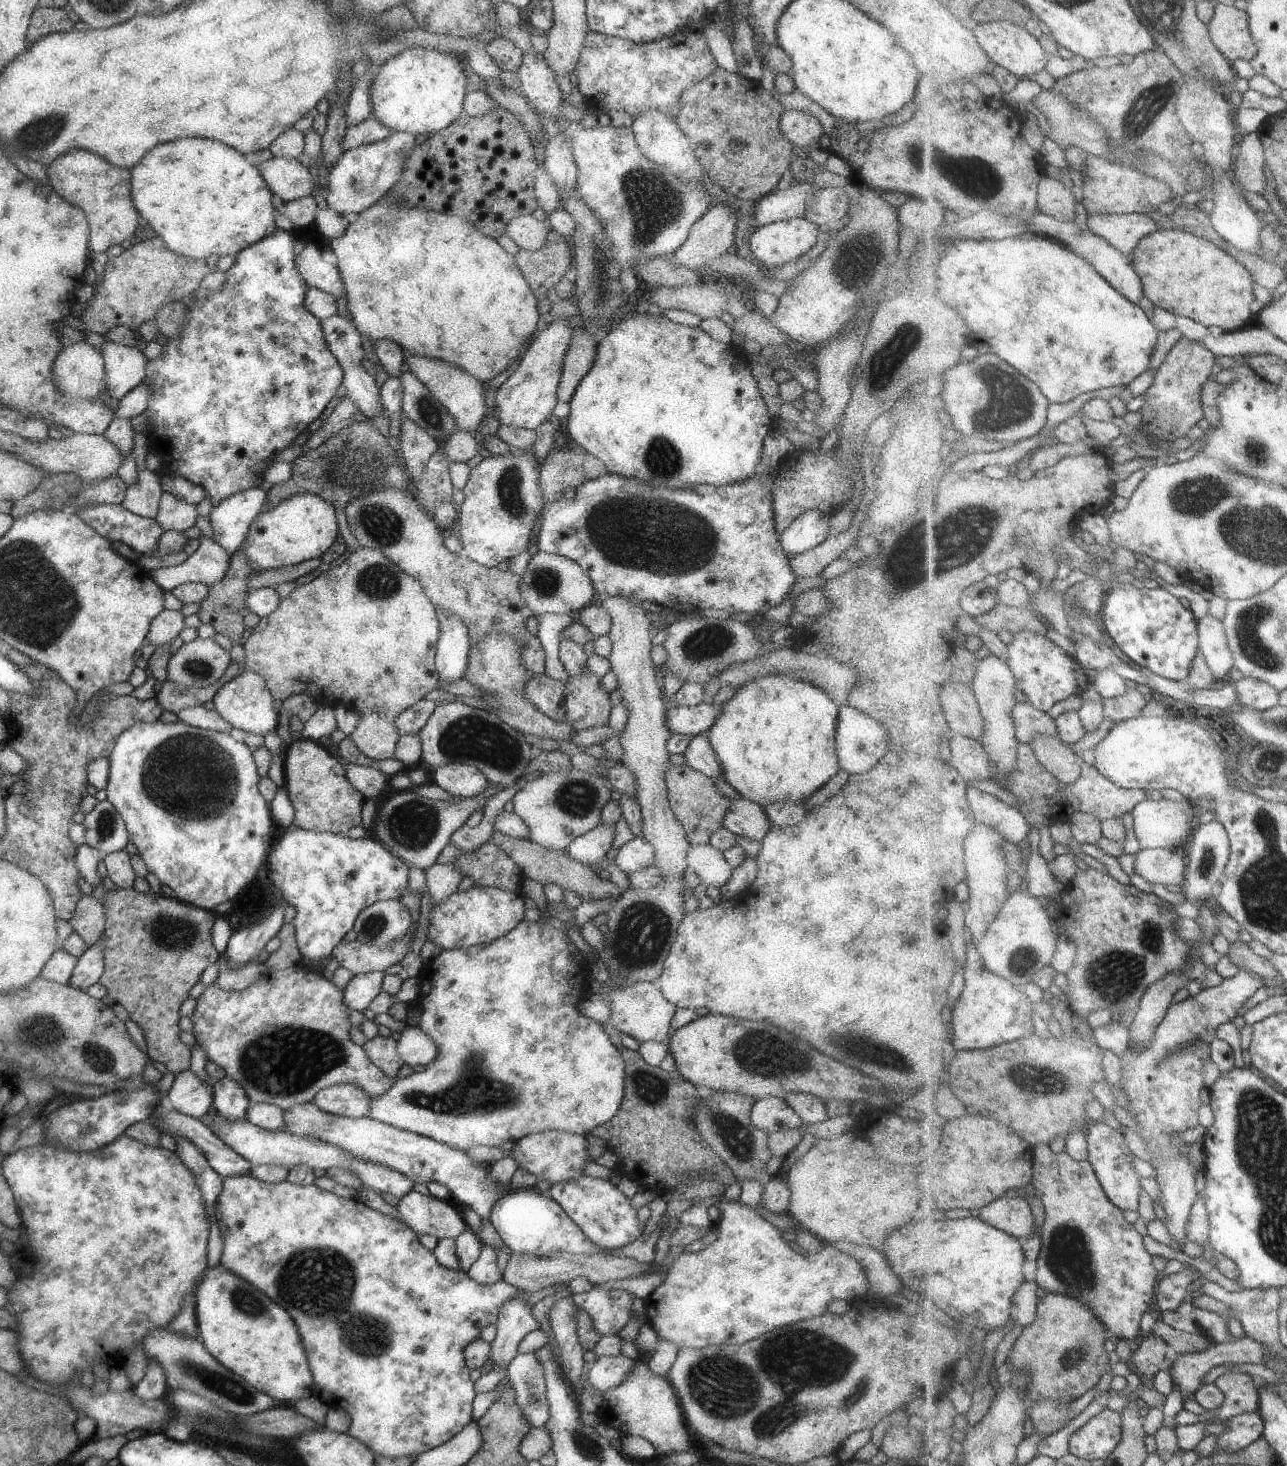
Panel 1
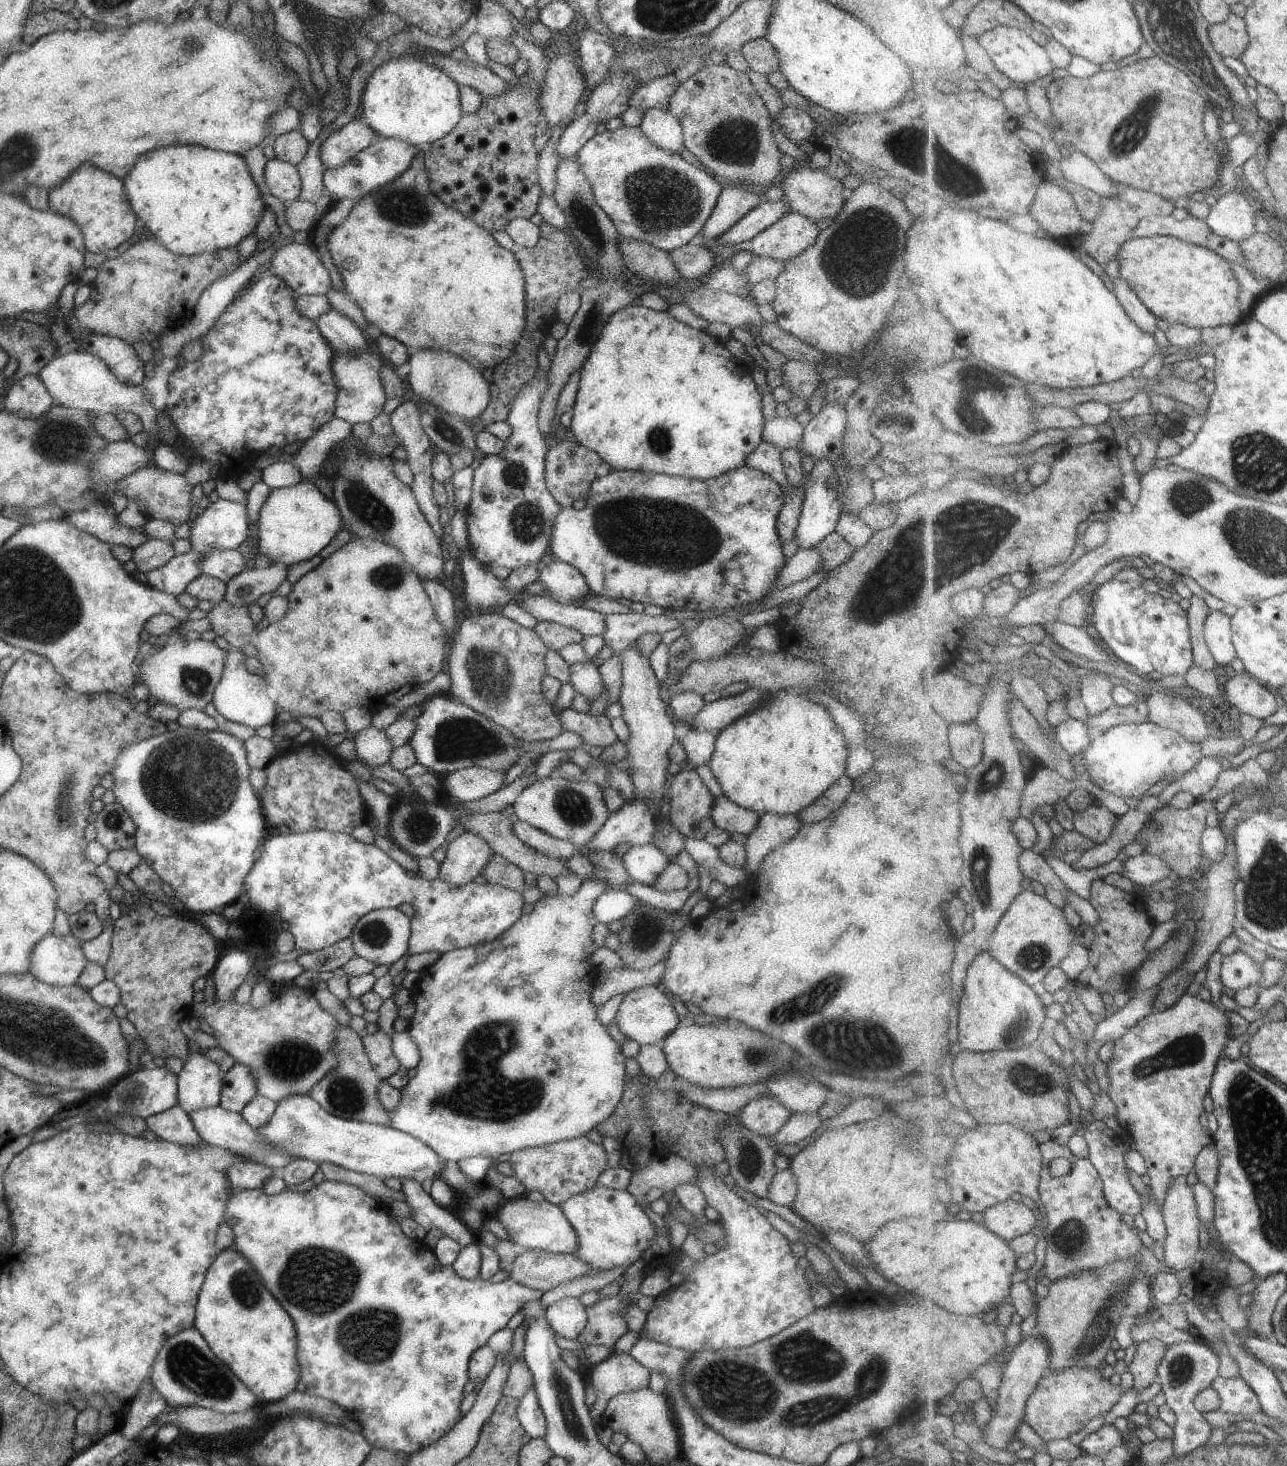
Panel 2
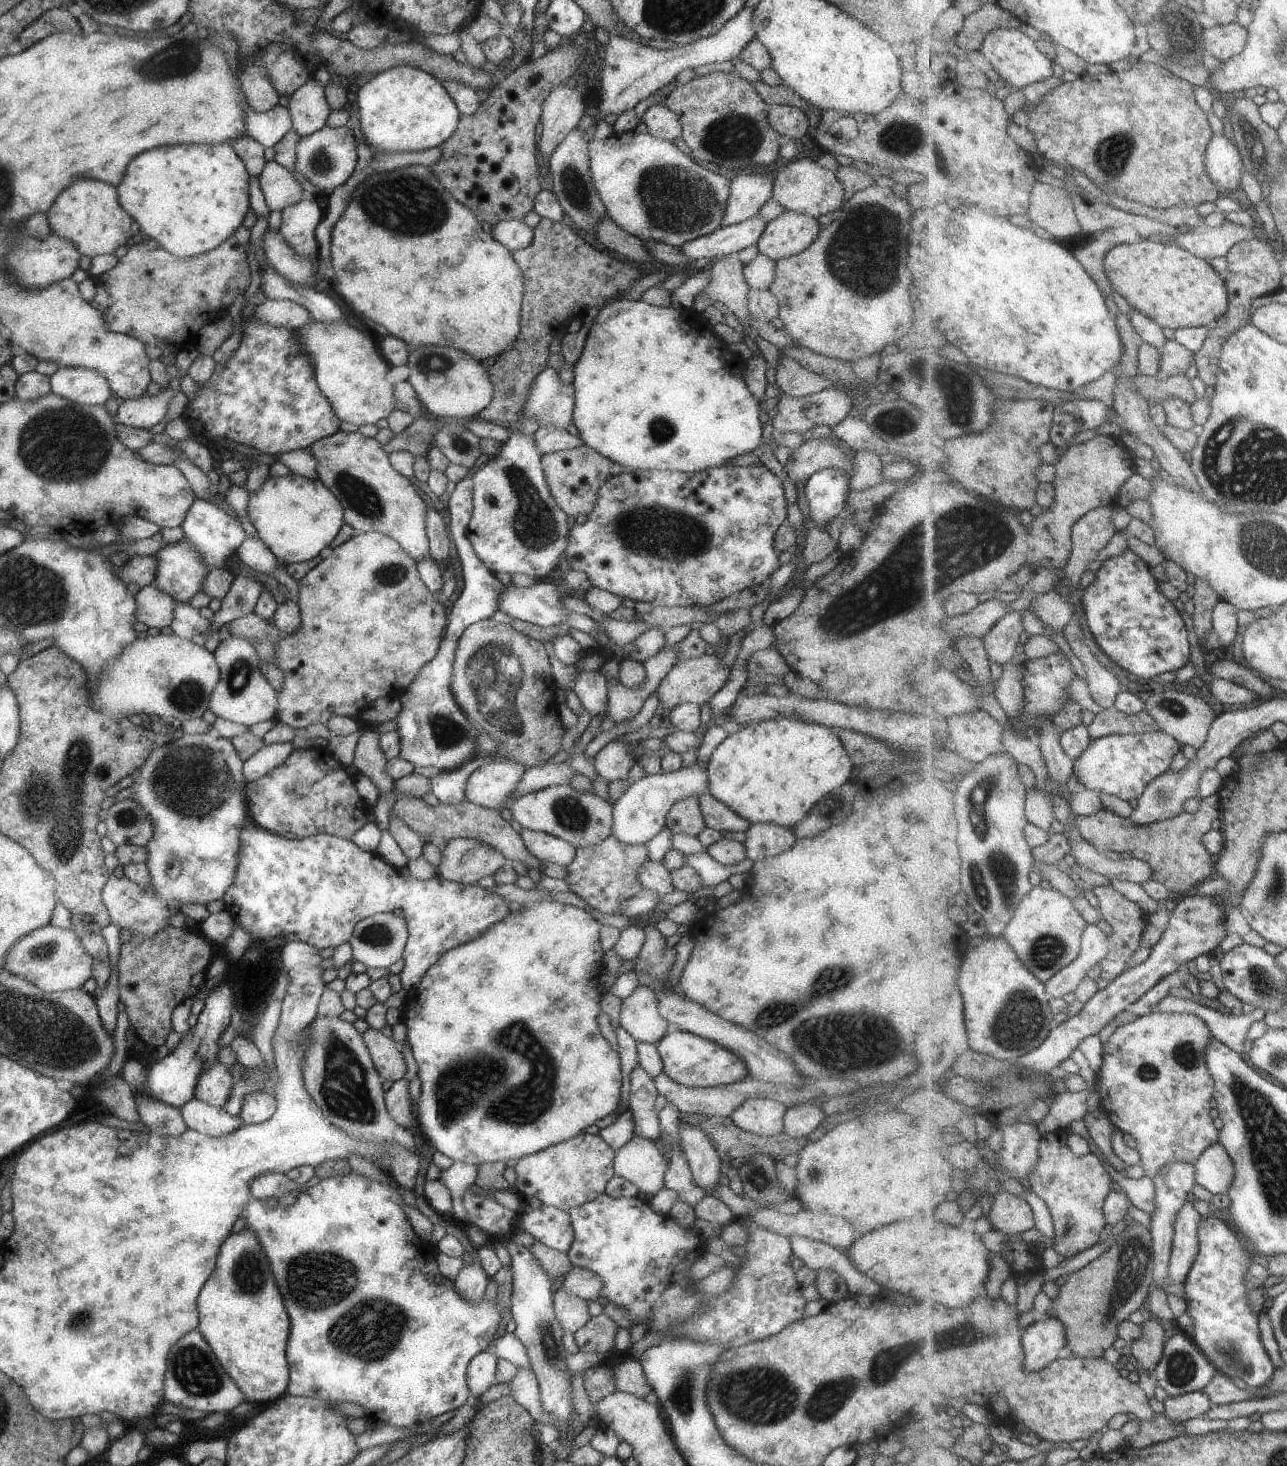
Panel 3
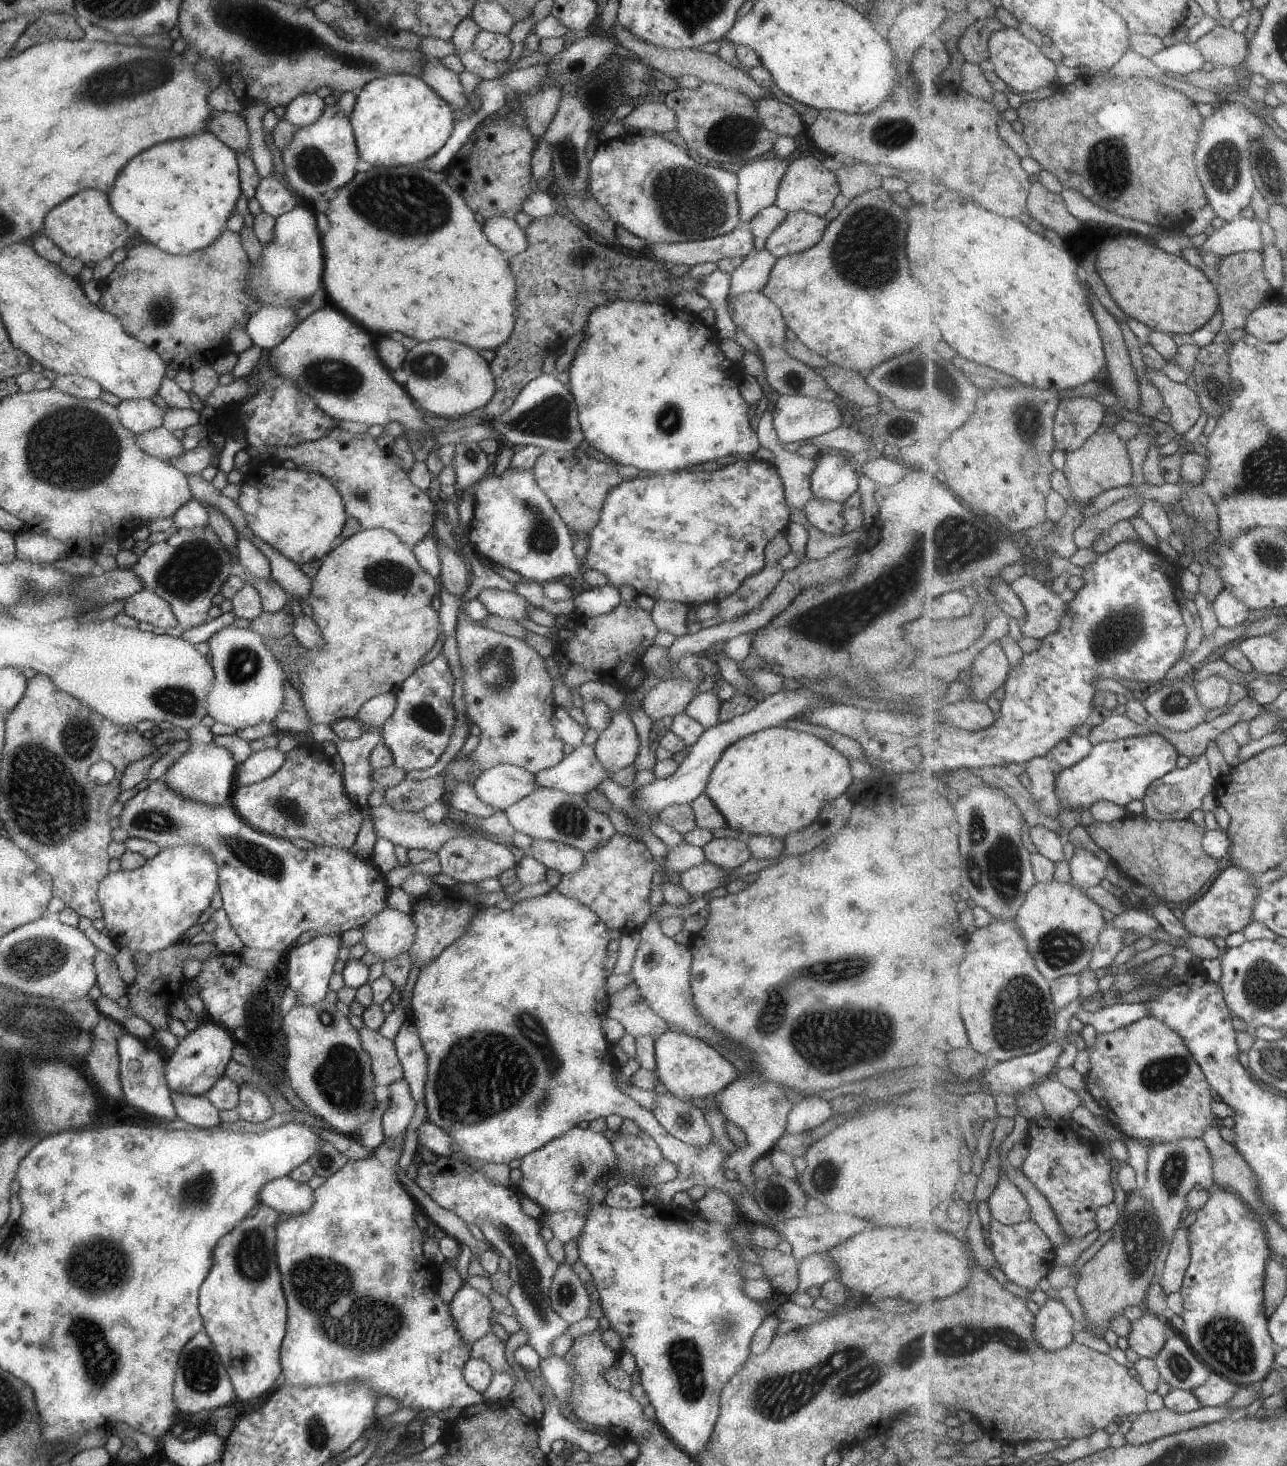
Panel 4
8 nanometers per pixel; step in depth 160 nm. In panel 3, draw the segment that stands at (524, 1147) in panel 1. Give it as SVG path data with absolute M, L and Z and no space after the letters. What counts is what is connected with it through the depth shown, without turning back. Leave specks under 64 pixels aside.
M584 1132L576 1134L571 1139L519 1158L513 1166L517 1178L512 1190L525 1198L536 1198L541 1205L567 1213L572 1207L604 1194L607 1182L614 1176L614 1155L615 1151L598 1135Z

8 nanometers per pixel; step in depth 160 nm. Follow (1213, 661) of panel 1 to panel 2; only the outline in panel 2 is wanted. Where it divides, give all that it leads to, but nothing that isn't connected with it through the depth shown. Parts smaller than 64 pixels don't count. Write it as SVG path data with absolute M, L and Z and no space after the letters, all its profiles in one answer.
M1213 611L1206 620L1205 636L1215 660L1228 668L1238 657L1232 641L1232 617L1222 611Z

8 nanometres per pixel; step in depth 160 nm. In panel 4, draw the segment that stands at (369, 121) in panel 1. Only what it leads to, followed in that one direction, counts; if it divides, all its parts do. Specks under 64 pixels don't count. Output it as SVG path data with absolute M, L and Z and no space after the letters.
M337 104L325 105L321 116L313 124L305 126L305 128L296 128L290 144L287 144L287 148L280 154L287 187L290 187L297 199L301 201L308 200L314 194L324 195L327 190L340 188L347 184L348 181L351 181L351 178L356 174L355 163L357 162L358 152L357 146L355 146L353 128L351 128L348 118L339 110Z

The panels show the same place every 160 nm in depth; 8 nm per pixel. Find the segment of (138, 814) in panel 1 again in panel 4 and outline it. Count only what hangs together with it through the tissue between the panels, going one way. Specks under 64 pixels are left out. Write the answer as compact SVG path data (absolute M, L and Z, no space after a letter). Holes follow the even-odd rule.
M213 742L208 743L205 748L199 748L201 744L197 743L196 747L189 747L183 754L176 755L174 762L167 768L164 774L159 776L159 780L163 782L163 786L175 791L175 794L199 802L199 804L209 804L209 806L227 806L232 804L231 795L235 789L235 775L237 763L231 758L231 752L227 748L221 748ZM175 844L175 846L162 847L155 856L145 859L145 863L129 872L119 869L108 872L107 876L99 882L97 897L103 912L103 922L107 928L108 937L117 948L127 948L130 954L145 952L152 954L163 950L180 941L188 927L191 927L197 917L209 907L210 901L219 884L219 864L211 852L199 847L199 844Z

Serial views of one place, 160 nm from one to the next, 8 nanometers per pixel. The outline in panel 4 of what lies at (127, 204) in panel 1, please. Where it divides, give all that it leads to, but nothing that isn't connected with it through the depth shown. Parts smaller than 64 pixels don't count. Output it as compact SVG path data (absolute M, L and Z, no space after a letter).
M96 189L79 190L51 208L43 220L41 232L64 256L75 258L80 263L104 260L117 248L123 247L132 233L111 211L106 192Z

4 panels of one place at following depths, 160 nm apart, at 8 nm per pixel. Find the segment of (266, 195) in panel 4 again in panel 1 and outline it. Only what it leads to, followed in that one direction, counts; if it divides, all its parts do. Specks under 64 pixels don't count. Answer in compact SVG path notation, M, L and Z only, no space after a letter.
M272 157L256 167L272 194L277 194L284 204L316 191L316 181L296 159Z

